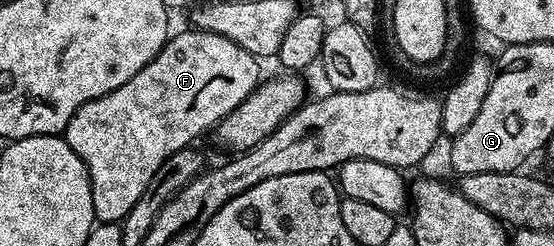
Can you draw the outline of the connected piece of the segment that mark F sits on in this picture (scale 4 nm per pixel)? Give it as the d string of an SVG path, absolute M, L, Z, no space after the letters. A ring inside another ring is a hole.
M194 27L188 30L188 33L179 33L176 37L174 34L168 39L156 57L141 67L129 83L121 83L117 91L109 91L109 95L101 95L85 103L75 112L73 119L69 119L65 140L87 168L96 222L122 222L133 203L145 195L145 187L149 187L161 163L165 163L169 155L195 143L206 129L207 132L214 130L219 120L236 109L260 83L260 58L245 51L245 47L237 47L237 43L233 43L233 39L225 39L225 35L207 33Z

